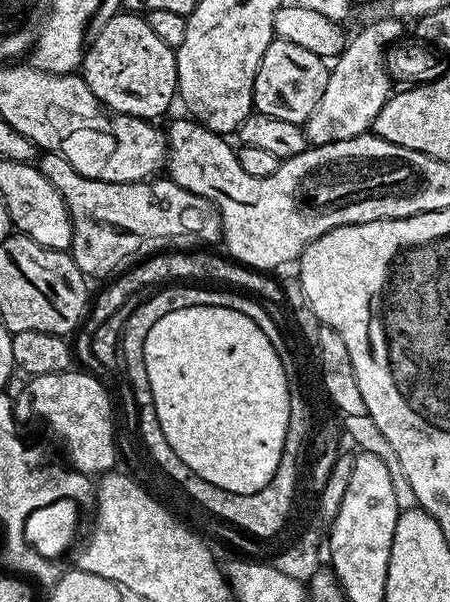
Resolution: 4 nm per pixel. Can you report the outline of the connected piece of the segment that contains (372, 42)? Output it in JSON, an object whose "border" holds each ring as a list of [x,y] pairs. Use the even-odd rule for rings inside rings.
{"border":[[[384,16],[347,41],[345,50],[331,65],[328,85],[317,110],[305,122],[306,139],[312,146],[347,141],[365,135],[373,127],[376,114],[387,103],[394,88],[386,66],[386,51],[403,37],[402,24],[397,17]]]}

